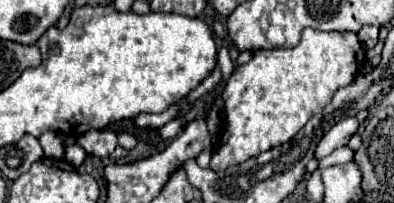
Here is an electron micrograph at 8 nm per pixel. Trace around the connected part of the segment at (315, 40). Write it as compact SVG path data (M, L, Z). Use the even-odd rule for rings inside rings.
M304 29L294 49L256 51L246 65L234 69L224 87L228 139L212 153L210 167L224 171L290 141L314 113L330 103L340 87L346 87L356 77L356 71L360 71L358 53L364 53L364 49L356 33L322 33L314 29Z

